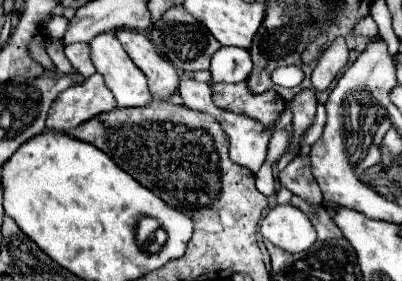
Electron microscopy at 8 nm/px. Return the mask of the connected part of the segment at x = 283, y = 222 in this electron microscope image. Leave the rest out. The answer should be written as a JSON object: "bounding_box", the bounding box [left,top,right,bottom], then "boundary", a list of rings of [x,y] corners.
{"bounding_box":[261,204,317,252],"boundary":[[[277,204],[271,208],[261,220],[261,234],[287,252],[301,252],[317,240],[311,220],[291,204]]]}

